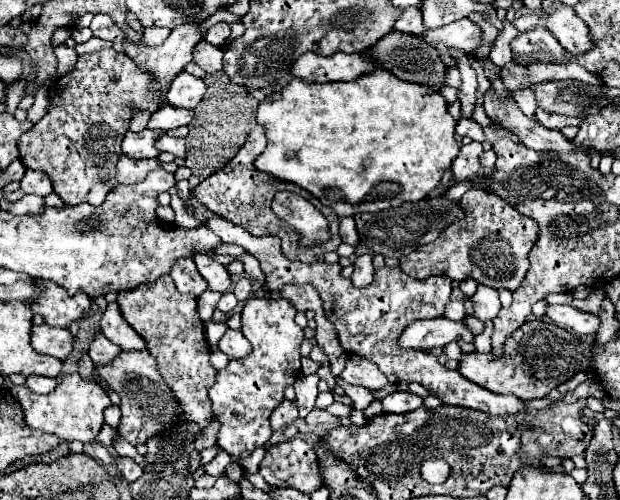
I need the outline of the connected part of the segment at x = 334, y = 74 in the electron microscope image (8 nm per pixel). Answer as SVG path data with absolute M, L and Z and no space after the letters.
M306 52L300 60L292 66L290 74L304 80L304 82L340 82L340 80L354 80L360 74L372 72L374 64L366 64L362 54L344 54L336 52L334 56L318 56L314 52Z

